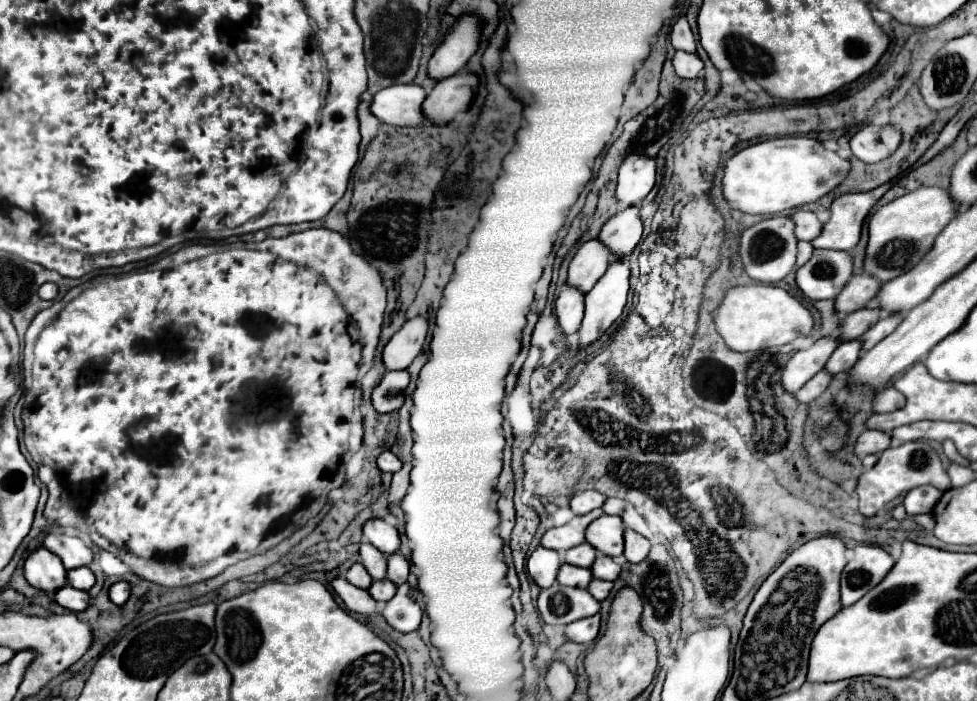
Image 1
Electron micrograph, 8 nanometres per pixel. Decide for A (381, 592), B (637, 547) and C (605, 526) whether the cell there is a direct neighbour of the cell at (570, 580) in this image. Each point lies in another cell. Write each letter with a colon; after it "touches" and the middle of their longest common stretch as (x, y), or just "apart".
A: apart
B: apart
C: apart

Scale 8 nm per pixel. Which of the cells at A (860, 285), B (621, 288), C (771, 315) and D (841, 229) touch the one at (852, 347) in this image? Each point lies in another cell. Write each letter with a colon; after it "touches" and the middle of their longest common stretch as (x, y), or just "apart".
A: apart
B: apart
C: apart
D: apart

